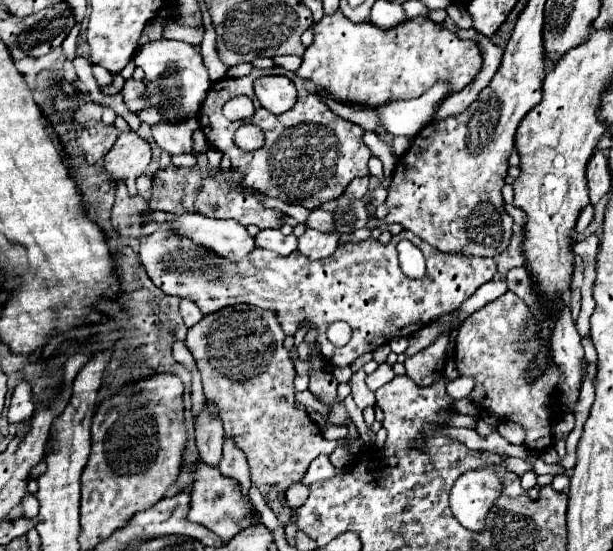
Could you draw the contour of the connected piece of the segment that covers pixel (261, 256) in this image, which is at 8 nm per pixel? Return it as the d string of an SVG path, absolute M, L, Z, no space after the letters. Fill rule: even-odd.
M154 211L148 217L158 225L172 223L178 233L160 227L152 235L138 239L140 261L152 283L166 295L194 301L204 315L238 303L256 305L276 313L286 335L296 335L302 325L316 329L324 359L336 367L348 367L356 357L376 351L394 337L410 337L432 323L432 319L456 311L480 285L492 281L496 275L494 259L440 253L410 231L394 235L388 245L376 239L338 245L332 255L310 261L300 251L282 257L268 249L254 249L254 237L244 225L232 219L210 219L194 213L174 217ZM402 239L412 241L424 253L426 275L422 279L410 279L402 273L396 251ZM252 249L254 253L248 255ZM334 321L346 321L352 327L352 339L344 347L334 347L326 339L326 329Z

